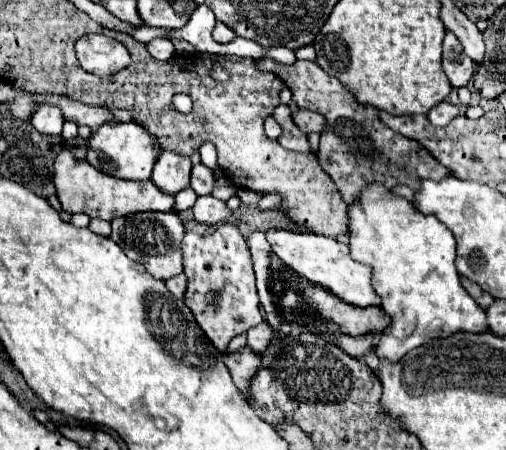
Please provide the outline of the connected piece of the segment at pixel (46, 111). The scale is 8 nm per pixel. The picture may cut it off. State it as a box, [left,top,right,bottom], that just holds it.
[30,105,64,135]

